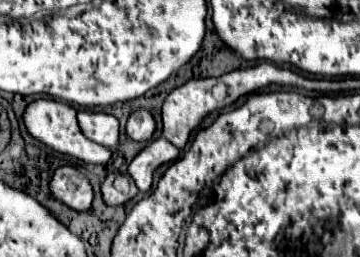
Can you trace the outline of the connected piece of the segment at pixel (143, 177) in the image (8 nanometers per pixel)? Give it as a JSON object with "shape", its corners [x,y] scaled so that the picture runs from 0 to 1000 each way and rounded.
{"shape":[[[442,533],[419,549],[358,642],[358,681],[375,696],[375,720],[386,743],[414,743],[425,712],[425,673],[436,665],[442,642],[486,626],[497,611],[497,580],[475,564],[458,533]]]}

